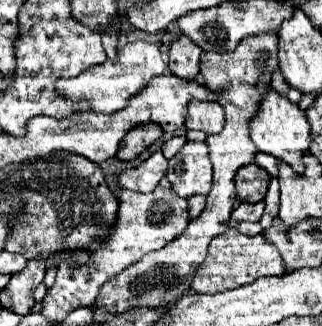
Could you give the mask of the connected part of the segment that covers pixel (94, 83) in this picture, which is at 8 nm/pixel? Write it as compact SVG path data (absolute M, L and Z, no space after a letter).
M134 40L128 42L124 48L120 48L118 62L108 60L102 66L94 66L82 72L78 78L58 80L58 92L66 94L72 102L88 102L92 110L98 114L112 114L126 108L128 100L138 92L142 92L154 76L164 76L164 74L170 74L170 68L160 48L146 40Z

